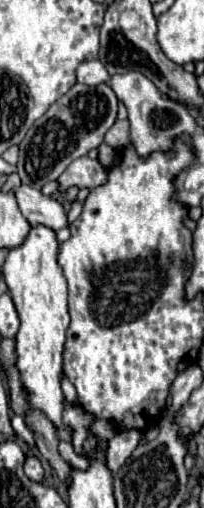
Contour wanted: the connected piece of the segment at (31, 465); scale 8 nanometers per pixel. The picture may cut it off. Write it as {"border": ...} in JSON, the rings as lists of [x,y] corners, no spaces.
{"border":[[[29,456],[29,458],[25,460],[25,474],[27,474],[31,480],[41,482],[41,478],[43,478],[43,466],[41,466],[41,462],[39,462],[35,456]]]}

